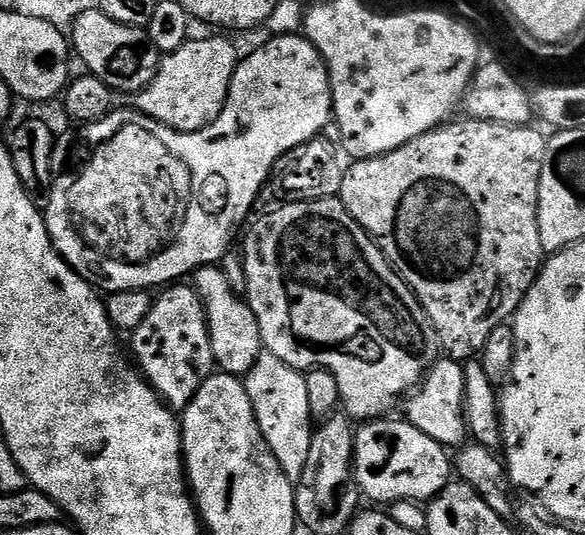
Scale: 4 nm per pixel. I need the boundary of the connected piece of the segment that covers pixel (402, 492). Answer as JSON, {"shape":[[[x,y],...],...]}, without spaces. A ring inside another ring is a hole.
{"shape":[[[395,418],[364,423],[356,431],[354,470],[359,491],[366,499],[368,496],[376,500],[379,506],[390,506],[402,500],[430,502],[452,483],[452,457],[442,444],[429,438],[429,434],[421,434],[421,430],[408,424],[406,419],[391,419]]]}

